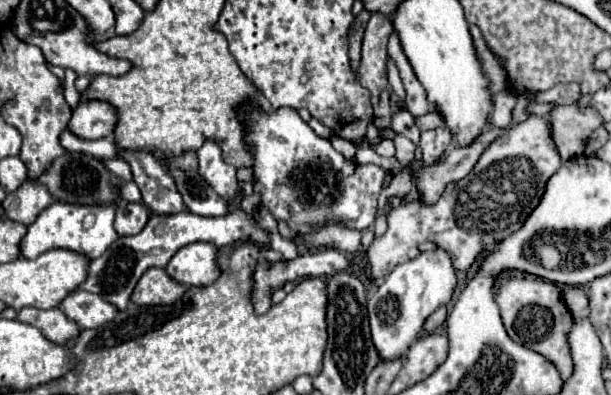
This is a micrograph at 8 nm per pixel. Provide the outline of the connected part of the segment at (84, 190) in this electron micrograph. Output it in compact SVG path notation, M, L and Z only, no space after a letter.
M66 154L62 158L56 158L52 162L52 166L42 174L40 178L50 194L62 202L72 202L72 204L106 204L112 200L118 200L118 194L112 192L112 184L110 184L110 174L106 170L106 166L96 160L94 156L88 154L78 154L76 158Z

